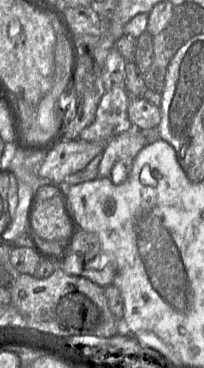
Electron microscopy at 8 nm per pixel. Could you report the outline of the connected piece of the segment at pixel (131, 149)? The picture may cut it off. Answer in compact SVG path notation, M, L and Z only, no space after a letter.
M136 126L112 137L103 151L99 177L109 178L114 184L123 183L132 170L136 155L146 145L144 133Z

